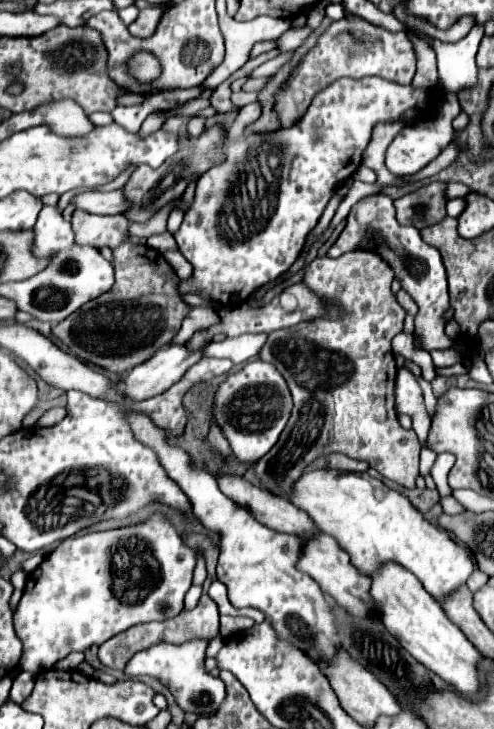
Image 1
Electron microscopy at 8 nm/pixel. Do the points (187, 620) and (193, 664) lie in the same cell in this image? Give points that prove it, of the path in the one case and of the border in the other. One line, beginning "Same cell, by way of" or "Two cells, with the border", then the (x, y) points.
Two cells, with the border (123, 671), (127, 662), (137, 652), (146, 650), (155, 644), (169, 643), (179, 645), (189, 640), (208, 640), (208, 642)

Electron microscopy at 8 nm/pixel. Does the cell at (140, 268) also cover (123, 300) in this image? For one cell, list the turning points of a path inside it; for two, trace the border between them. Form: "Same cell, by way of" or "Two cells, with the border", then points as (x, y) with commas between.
Same cell, by way of (136, 287)

